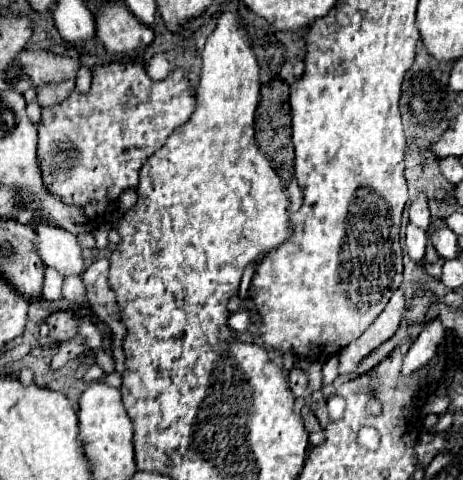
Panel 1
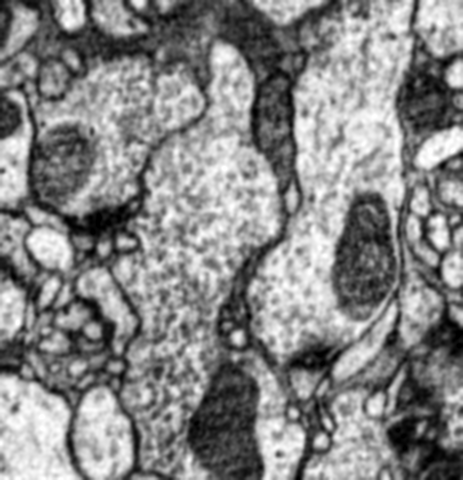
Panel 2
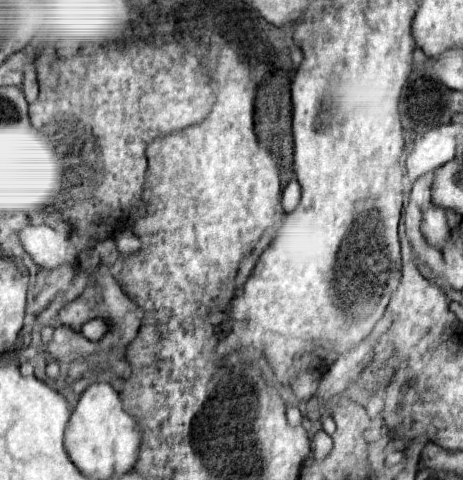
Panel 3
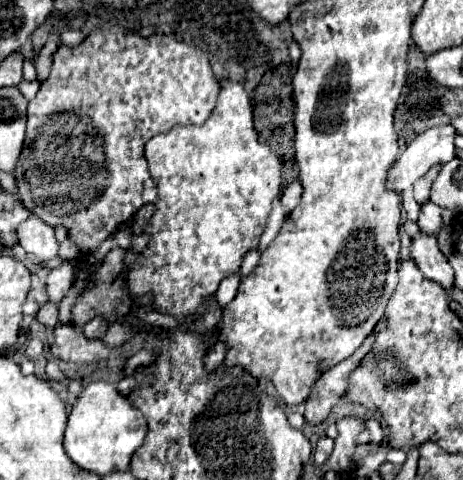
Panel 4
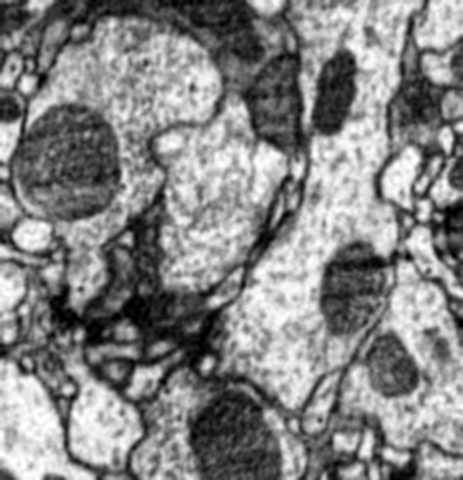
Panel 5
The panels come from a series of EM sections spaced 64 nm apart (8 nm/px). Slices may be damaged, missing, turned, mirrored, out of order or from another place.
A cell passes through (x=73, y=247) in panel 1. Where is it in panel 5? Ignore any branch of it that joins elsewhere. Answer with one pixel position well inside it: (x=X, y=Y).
(x=31, y=236)

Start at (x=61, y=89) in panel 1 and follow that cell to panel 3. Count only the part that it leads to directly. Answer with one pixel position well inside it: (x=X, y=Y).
(x=47, y=72)

